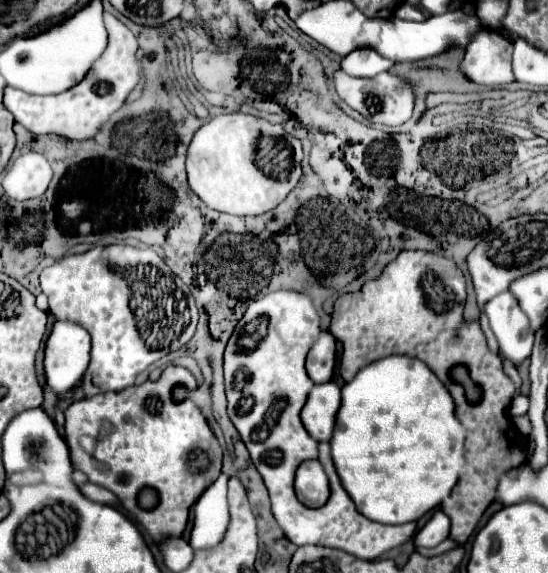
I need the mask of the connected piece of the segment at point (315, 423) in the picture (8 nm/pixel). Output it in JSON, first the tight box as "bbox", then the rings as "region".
{"bbox":[300,383,340,441],"region":[[[320,383],[310,389],[300,417],[312,439],[330,441],[338,407],[340,387],[336,383]]]}

